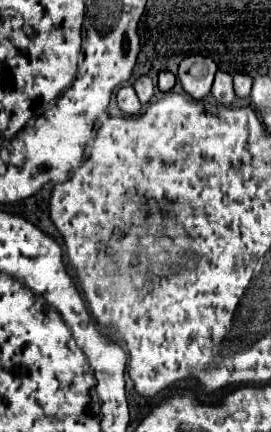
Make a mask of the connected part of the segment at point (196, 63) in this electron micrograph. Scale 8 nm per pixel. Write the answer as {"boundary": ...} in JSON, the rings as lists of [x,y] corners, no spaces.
{"boundary":[[[187,56],[179,64],[179,80],[183,84],[183,90],[195,98],[203,100],[211,92],[211,84],[215,78],[217,66],[207,56]]]}

